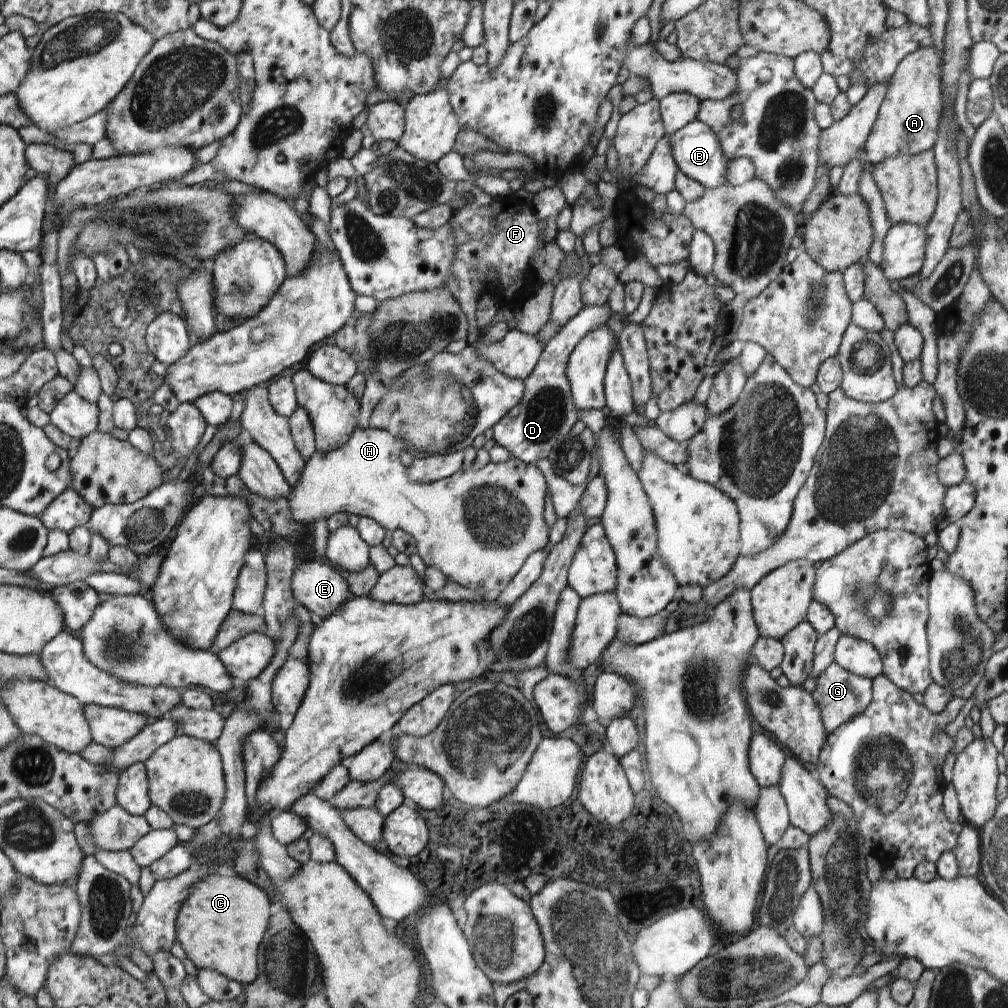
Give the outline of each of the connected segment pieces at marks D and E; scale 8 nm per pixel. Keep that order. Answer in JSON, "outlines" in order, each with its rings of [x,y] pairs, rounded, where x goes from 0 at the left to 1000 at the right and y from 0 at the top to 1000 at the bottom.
{"outlines":[[[[601,302],[596,305],[578,305],[578,307],[562,321],[555,329],[539,343],[538,351],[532,365],[522,377],[517,398],[506,406],[489,424],[489,436],[492,441],[500,443],[514,456],[525,461],[531,461],[535,456],[544,455],[548,442],[554,435],[563,431],[563,428],[574,416],[573,407],[568,400],[566,383],[562,373],[563,359],[569,347],[570,341],[582,332],[582,329],[601,322],[606,307]]],[[[305,556],[296,561],[289,573],[293,594],[318,616],[347,593],[347,580],[335,564],[319,557]]]]}

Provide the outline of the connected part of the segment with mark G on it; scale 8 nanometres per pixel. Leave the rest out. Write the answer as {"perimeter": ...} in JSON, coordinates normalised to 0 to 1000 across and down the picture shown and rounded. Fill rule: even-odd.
{"perimeter":[[[826,656],[810,672],[810,682],[805,689],[810,700],[813,700],[817,722],[822,729],[835,717],[841,716],[860,703],[865,692],[865,675],[845,669]]]}

